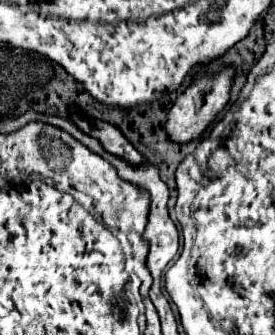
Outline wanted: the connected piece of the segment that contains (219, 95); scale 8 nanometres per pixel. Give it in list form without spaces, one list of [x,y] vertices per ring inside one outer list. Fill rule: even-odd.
[[[227,68],[223,72],[217,72],[215,76],[195,76],[195,82],[191,84],[189,90],[185,90],[171,110],[167,112],[167,122],[165,122],[165,132],[171,142],[175,144],[189,144],[191,140],[199,138],[211,122],[217,118],[217,114],[225,108],[229,102],[229,90],[233,84],[233,70]]]

